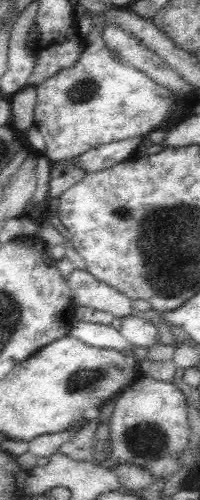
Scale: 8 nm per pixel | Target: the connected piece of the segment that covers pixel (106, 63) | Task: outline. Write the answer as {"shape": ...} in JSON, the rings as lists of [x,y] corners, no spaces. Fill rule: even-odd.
{"shape":[[[92,28],[87,35],[85,48],[73,66],[44,79],[36,85],[35,92],[34,124],[47,143],[47,150],[42,154],[49,159],[50,163],[60,163],[62,160],[76,157],[107,143],[147,137],[151,131],[161,129],[162,124],[172,115],[177,99],[172,94],[172,90],[156,83],[143,71],[114,58],[104,45],[101,32]]]}

